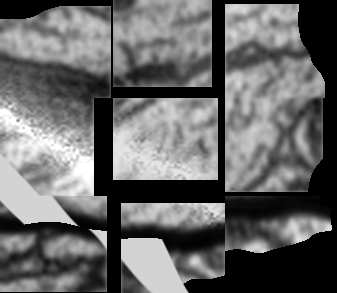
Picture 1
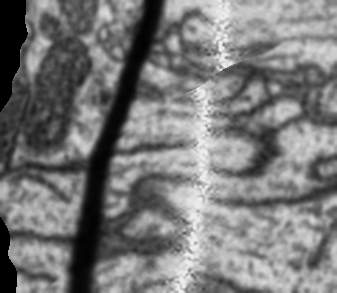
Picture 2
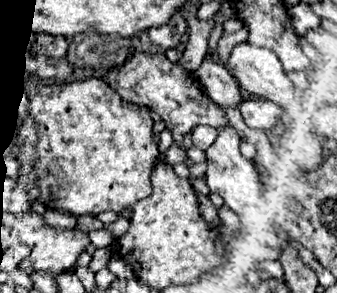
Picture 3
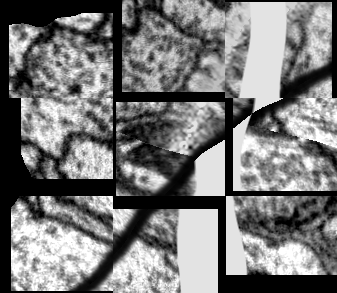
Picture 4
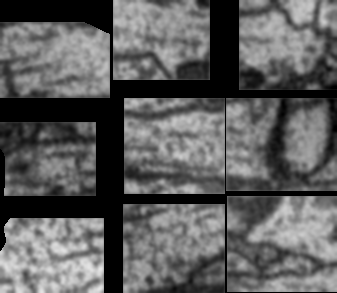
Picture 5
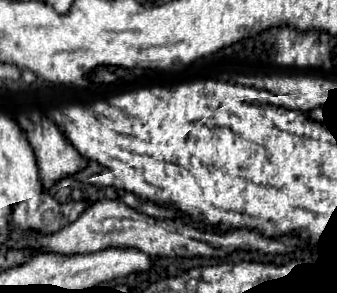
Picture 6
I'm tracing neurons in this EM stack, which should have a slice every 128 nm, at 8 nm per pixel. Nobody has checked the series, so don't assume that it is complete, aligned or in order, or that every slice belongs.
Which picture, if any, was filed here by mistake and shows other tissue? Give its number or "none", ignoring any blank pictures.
3

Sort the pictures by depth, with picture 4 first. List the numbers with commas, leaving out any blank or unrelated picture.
4, 2, 5, 6, 1

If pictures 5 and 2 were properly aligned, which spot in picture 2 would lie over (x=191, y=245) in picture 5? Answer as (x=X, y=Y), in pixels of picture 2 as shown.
(x=157, y=211)

